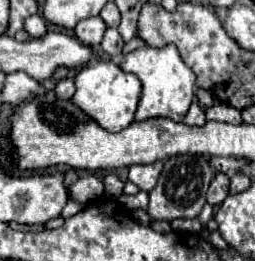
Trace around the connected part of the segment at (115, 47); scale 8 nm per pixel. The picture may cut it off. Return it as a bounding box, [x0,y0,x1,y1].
[101,28,125,56]

